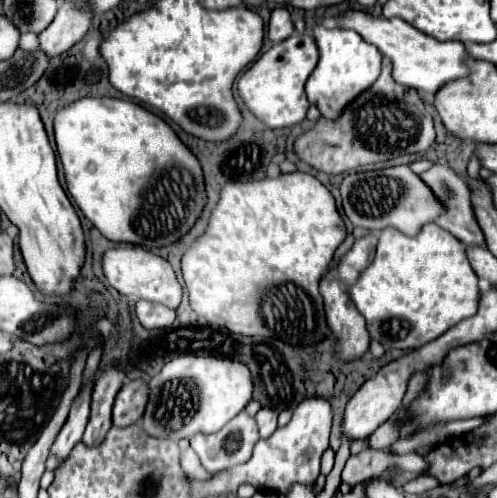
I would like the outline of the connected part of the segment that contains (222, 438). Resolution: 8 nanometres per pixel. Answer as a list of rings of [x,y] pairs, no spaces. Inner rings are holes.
[[[241,412],[215,434],[191,436],[191,448],[207,472],[219,472],[247,462],[257,440],[259,430],[255,428],[255,418]]]

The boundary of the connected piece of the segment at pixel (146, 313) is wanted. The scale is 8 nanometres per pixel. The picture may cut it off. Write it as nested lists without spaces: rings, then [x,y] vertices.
[[[139,300],[135,306],[137,318],[145,328],[167,328],[175,320],[175,312],[163,304]]]

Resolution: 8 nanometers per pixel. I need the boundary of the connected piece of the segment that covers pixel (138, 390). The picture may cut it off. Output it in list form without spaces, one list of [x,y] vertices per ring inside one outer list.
[[[133,380],[127,382],[117,398],[115,398],[115,406],[113,406],[113,426],[131,426],[135,424],[147,406],[147,398],[149,398],[149,386],[143,380]]]

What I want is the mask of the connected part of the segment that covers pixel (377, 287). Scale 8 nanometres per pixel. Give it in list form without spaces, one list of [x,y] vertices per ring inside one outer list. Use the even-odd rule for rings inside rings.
[[[425,224],[419,236],[411,238],[397,228],[383,228],[379,234],[377,254],[371,266],[359,276],[359,280],[349,290],[353,304],[367,320],[369,336],[381,342],[385,348],[415,350],[423,344],[439,338],[457,322],[473,316],[479,304],[479,286],[473,268],[469,266],[465,244],[453,234],[439,228],[437,224]]]

